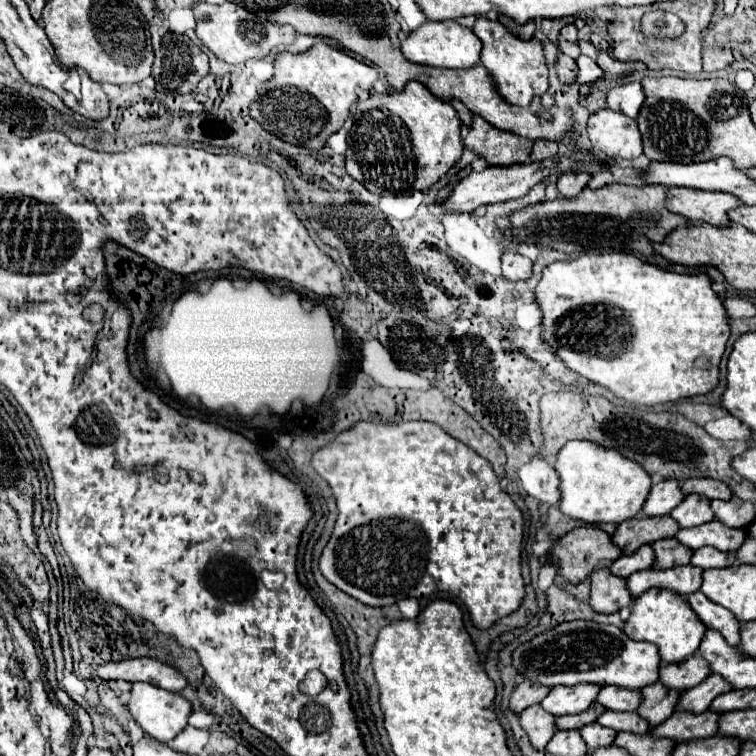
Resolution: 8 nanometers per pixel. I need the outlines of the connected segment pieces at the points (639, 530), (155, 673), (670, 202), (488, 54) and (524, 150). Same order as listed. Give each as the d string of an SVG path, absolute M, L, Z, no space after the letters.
M669 515L663 517L633 517L623 521L613 535L613 543L621 549L623 555L635 553L643 545L651 545L659 539L675 537L679 525Z
M141 657L141 659L123 659L117 663L103 663L97 667L95 675L101 681L145 681L151 683L155 687L161 687L165 691L173 691L179 693L181 689L185 689L187 679L173 667L149 659L149 657Z
M671 187L667 195L667 209L679 213L693 223L703 221L711 225L731 225L727 211L739 207L741 201L731 193L701 191L691 187Z
M479 17L475 21L473 33L481 39L483 51L481 51L481 63L491 71L499 93L509 101L519 107L529 107L535 95L547 93L547 65L543 57L543 45L541 41L537 43L535 39L519 39L511 35L499 21L489 21L487 17Z
M475 115L473 127L465 139L465 145L485 157L491 165L513 165L527 163L531 155L533 141L527 137L519 137L515 133L499 131L483 117Z

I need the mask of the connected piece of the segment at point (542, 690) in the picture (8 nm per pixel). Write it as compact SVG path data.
M523 681L519 683L511 697L509 697L509 709L513 713L521 713L523 709L527 709L529 705L535 705L539 701L543 701L543 697L547 697L549 689L543 685L531 685L531 681Z

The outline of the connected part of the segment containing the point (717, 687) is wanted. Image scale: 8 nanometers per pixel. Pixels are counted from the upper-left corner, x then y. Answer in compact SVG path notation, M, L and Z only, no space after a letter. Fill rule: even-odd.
M709 675L697 687L693 687L689 691L683 691L675 709L677 711L689 711L689 713L703 713L717 695L723 695L729 689L731 687L721 677Z

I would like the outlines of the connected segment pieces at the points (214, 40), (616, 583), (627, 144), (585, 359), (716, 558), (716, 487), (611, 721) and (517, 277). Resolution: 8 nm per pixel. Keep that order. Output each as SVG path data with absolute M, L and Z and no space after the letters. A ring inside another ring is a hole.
M197 3L193 11L197 19L197 37L203 41L207 49L211 49L225 63L243 63L247 59L263 59L265 55L271 53L273 47L291 45L297 37L291 25L275 25L275 23L263 21L259 15L235 3L223 3L223 5Z
M599 569L591 573L591 595L589 605L597 613L615 613L631 603L631 595L627 593L625 579L619 579L609 573L609 569Z
M613 109L591 115L587 121L587 135L595 151L613 159L635 159L643 153L637 121Z
M583 252L570 260L555 261L543 269L535 287L535 301L543 313L543 339L561 361L607 387L615 397L635 405L659 405L703 395L717 385L719 361L729 339L725 307L711 289L707 275L679 275L663 271L626 252Z
M703 547L693 551L691 557L691 565L701 567L701 569L723 569L723 567L731 567L735 563L735 553L719 553L717 549L711 547Z
M687 479L681 483L681 491L685 495L697 493L697 495L705 495L707 499L731 499L731 489L723 483L723 481L715 481L715 479Z
M605 711L599 719L599 725L609 727L617 733L627 731L627 733L637 733L637 735L645 735L649 731L647 721L643 721L637 713L617 713L617 711Z
M505 253L503 255L503 277L507 281L521 281L521 279L527 279L531 275L531 267L533 267L533 261L527 259L527 257L521 257L517 253Z

